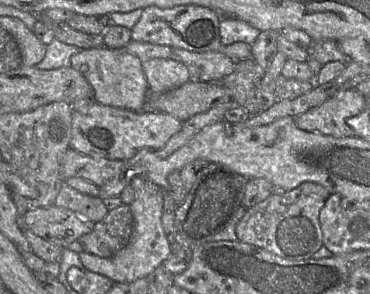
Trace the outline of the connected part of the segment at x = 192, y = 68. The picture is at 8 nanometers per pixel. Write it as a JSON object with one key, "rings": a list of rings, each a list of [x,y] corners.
{"rings":[[[172,48],[171,59],[187,67],[192,82],[219,83],[236,67],[235,61],[219,52],[195,53]]]}

